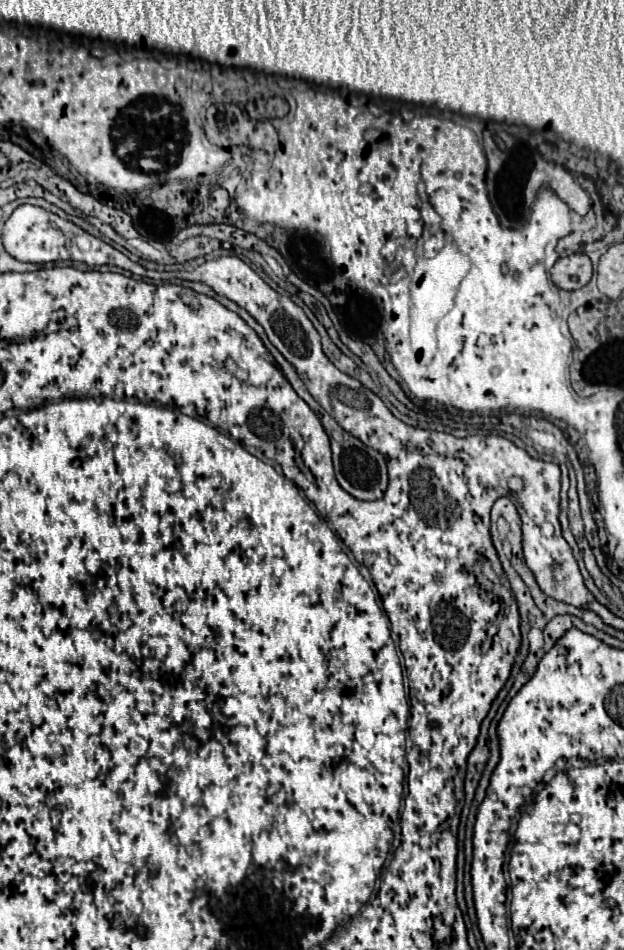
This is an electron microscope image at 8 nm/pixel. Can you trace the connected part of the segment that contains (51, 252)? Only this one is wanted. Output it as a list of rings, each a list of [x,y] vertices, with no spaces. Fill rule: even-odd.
[[[30,204],[18,206],[4,224],[2,240],[4,240],[6,252],[10,256],[14,256],[16,260],[20,260],[20,262],[46,264],[46,262],[58,262],[58,260],[78,260],[78,262],[84,262],[88,266],[108,264],[108,266],[118,266],[118,268],[130,270],[132,274],[138,274],[142,278],[150,276],[150,272],[144,266],[132,262],[120,250],[116,250],[110,244],[106,244],[104,240],[84,232],[74,222],[62,220],[60,216],[48,212],[48,210],[40,208],[40,206],[30,206]]]

